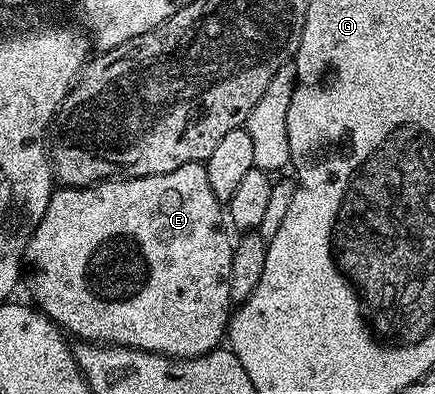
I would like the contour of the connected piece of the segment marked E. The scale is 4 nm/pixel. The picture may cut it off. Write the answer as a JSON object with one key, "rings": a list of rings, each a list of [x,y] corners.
{"rings":[[[202,163],[177,166],[177,170],[169,174],[112,178],[103,180],[100,184],[90,184],[87,188],[59,186],[52,191],[51,201],[45,210],[45,218],[41,218],[37,230],[27,244],[25,288],[27,284],[32,298],[35,299],[32,300],[34,307],[55,321],[60,329],[66,330],[72,337],[80,336],[80,341],[94,342],[99,346],[136,348],[142,352],[170,356],[176,360],[194,360],[197,356],[204,356],[206,352],[215,351],[224,343],[227,321],[231,319],[233,311],[233,301],[229,294],[233,240],[227,237],[226,231],[228,232],[225,227],[224,209],[213,194],[213,186],[209,186],[209,174]]]}

